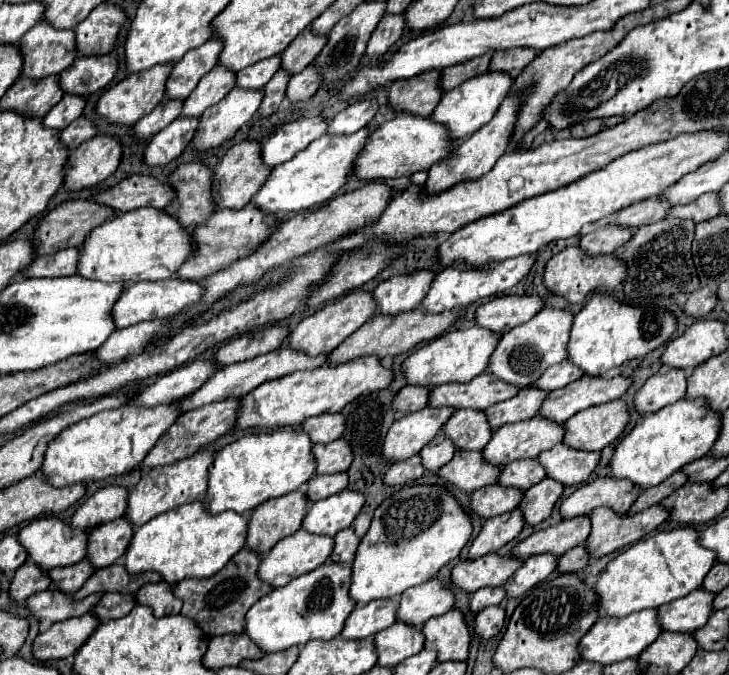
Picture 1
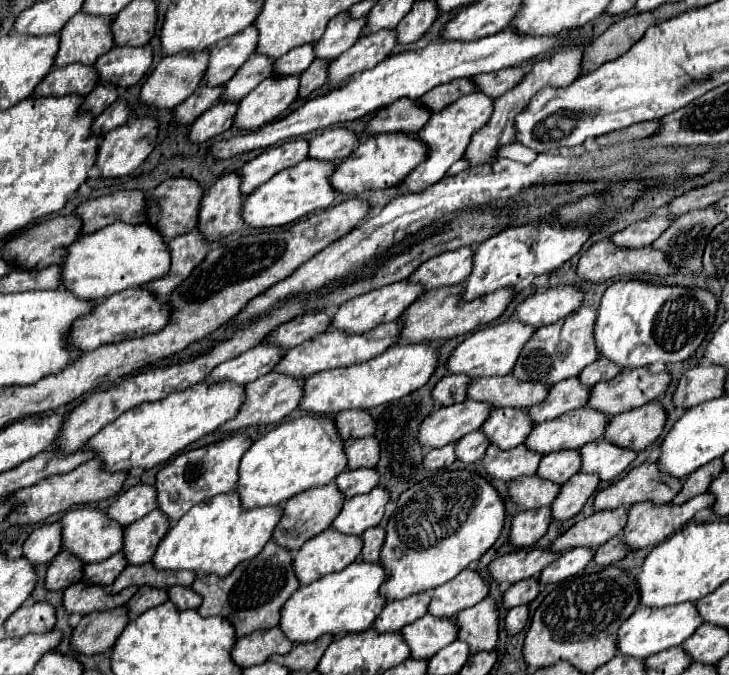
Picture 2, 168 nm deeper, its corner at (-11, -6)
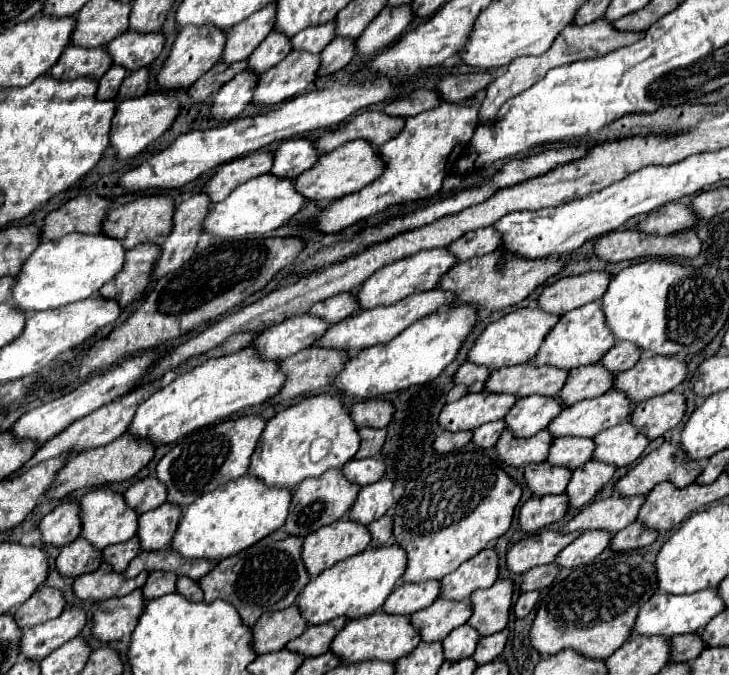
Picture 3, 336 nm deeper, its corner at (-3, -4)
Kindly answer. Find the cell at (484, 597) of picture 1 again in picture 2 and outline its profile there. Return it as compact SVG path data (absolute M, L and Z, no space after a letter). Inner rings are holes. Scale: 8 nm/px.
M536 576L520 580L510 586L510 590L504 594L504 606L514 608L520 604L530 604L540 594L540 582Z

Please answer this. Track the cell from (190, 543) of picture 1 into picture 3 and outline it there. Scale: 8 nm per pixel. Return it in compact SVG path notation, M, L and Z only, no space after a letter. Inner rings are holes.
M248 476L218 486L216 490L196 498L196 502L184 510L168 548L184 558L204 558L210 562L230 558L260 542L264 536L284 524L284 518L288 516L290 496L292 492L288 490L264 490L256 478Z

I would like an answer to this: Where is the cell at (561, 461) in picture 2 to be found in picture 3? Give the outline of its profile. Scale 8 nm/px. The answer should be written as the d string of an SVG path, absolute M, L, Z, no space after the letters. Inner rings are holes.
M556 438L550 446L546 462L576 470L592 458L592 438Z

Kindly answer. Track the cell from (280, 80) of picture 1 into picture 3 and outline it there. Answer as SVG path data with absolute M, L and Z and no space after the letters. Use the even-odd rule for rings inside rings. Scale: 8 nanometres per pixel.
M334 38L320 54L320 68L316 76L330 76L336 70L344 68L350 60L354 58L354 40L346 40L346 38Z

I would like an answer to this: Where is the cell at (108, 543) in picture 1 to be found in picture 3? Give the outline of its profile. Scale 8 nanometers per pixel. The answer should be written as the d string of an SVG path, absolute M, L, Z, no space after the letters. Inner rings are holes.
M164 502L156 510L140 514L138 532L136 532L136 538L140 540L140 550L142 552L164 550L178 526L180 512L182 512L180 506L172 506Z

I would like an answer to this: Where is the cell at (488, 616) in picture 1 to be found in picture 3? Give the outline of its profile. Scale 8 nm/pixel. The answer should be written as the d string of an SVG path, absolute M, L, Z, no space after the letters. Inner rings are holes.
M524 592L524 594L520 594L520 598L516 600L514 610L512 610L514 616L516 616L516 618L524 618L524 616L534 608L538 596L540 596L540 592Z

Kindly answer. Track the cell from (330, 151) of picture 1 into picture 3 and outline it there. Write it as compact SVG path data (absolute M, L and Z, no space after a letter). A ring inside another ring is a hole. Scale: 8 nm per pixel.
M262 174L238 186L224 202L212 206L204 220L204 232L216 238L242 238L248 234L266 234L286 224L302 206L306 198L296 190L294 178L280 178L274 174Z

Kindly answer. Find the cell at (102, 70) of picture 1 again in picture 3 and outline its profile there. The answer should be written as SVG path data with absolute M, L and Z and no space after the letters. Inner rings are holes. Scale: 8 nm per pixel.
M126 32L114 38L106 46L106 50L114 64L124 66L128 72L136 72L148 66L162 52L162 46L164 46L164 36L158 32L150 34Z

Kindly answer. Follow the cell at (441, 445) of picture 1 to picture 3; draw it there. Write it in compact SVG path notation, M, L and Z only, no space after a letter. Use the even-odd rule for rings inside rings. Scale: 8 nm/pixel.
M498 420L498 422L488 422L484 426L478 426L474 432L472 432L472 444L476 448L492 448L496 444L496 438L502 434L504 430L504 422Z

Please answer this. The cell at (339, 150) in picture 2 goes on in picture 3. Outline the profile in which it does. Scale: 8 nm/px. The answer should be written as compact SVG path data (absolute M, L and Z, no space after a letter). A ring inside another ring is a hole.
M292 138L282 142L276 152L274 152L274 166L272 166L272 174L276 176L288 176L288 178L296 178L300 176L304 170L308 170L310 166L316 164L320 152L314 146L312 140L308 138Z

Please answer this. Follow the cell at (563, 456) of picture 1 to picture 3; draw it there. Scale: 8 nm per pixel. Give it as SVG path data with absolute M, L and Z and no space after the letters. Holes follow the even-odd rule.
M622 422L618 426L612 426L598 436L594 436L594 456L592 460L612 464L616 468L630 466L648 446L650 440L646 440L630 422Z

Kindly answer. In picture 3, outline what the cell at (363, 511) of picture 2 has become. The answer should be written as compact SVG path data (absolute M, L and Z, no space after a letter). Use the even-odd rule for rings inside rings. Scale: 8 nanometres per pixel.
M382 478L374 484L362 486L352 508L348 510L348 520L358 522L358 524L370 524L384 516L388 508L394 506L394 496L392 496L392 482L388 478Z

